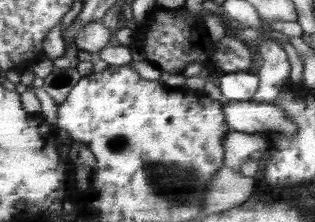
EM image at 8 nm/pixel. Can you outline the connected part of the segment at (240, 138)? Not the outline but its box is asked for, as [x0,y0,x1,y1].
[223,130,273,171]

